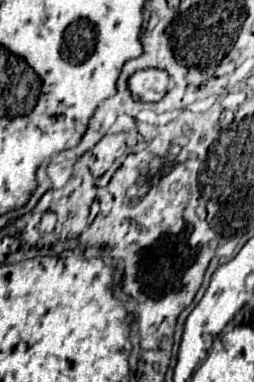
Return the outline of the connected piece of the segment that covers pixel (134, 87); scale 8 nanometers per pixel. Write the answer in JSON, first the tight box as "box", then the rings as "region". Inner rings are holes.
{"box":[128,68,170,102],"region":[[[148,68],[148,70],[138,70],[128,80],[128,86],[132,90],[132,98],[140,102],[158,102],[166,96],[168,82],[170,82],[170,76],[166,70]]]}

